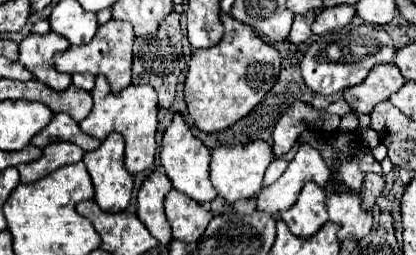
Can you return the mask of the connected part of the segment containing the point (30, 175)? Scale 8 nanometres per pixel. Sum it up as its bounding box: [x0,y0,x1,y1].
[17,142,85,182]

